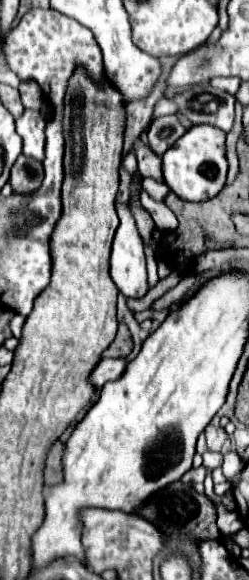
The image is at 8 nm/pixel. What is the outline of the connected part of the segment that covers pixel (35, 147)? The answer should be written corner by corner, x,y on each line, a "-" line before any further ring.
24,109
22,117
16,119
16,133
24,141
24,155
34,157
38,161
44,159
44,127
46,121
40,111

